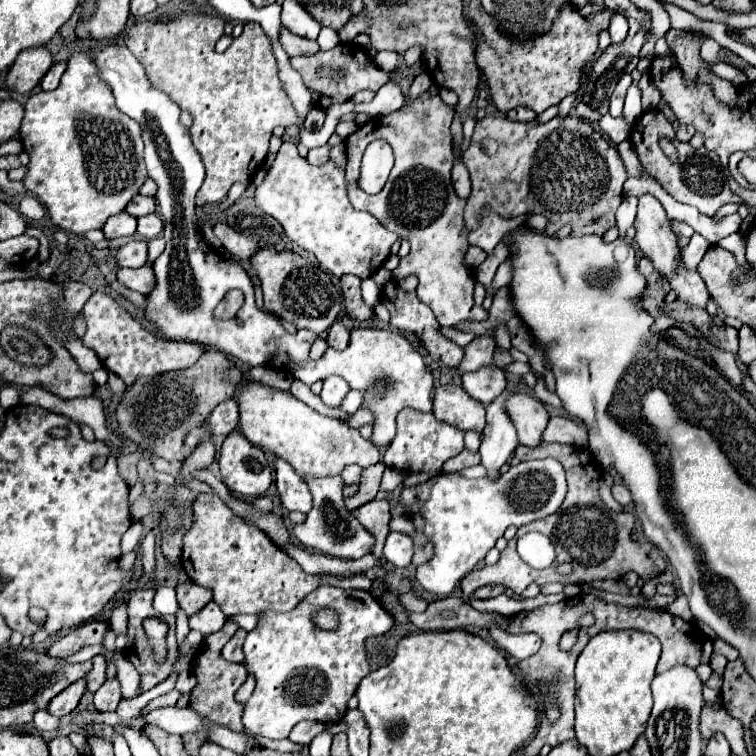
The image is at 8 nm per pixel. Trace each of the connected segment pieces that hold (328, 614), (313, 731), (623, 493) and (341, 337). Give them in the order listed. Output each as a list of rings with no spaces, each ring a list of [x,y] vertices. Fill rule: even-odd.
[[[322,608],[314,614],[314,624],[324,630],[334,629],[338,624],[338,615],[330,608]]]
[[[301,721],[291,730],[289,739],[296,744],[308,746],[310,742],[324,730],[324,723]]]
[[[616,484],[616,486],[612,488],[612,494],[614,494],[616,502],[622,504],[622,506],[628,506],[628,504],[632,502],[632,494],[628,492],[628,488],[626,488],[624,484]]]
[[[334,322],[328,328],[328,336],[326,336],[328,346],[332,346],[336,350],[342,350],[344,346],[348,346],[348,338],[350,338],[350,332],[348,332],[348,328],[342,322]]]

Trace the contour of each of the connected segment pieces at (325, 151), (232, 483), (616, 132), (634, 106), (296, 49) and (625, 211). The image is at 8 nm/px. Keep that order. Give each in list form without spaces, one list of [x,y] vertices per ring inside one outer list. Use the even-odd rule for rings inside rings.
[[[324,144],[320,148],[312,148],[306,158],[310,164],[324,164],[330,158],[330,144]]]
[[[230,432],[222,442],[218,464],[222,482],[230,492],[242,496],[260,496],[272,482],[270,464],[264,452],[252,446],[238,432]]]
[[[609,113],[602,116],[597,125],[599,130],[608,137],[612,144],[620,144],[620,142],[628,140],[628,136],[630,136],[630,128],[622,120],[613,118]]]
[[[636,70],[636,72],[632,72],[632,76],[634,76],[634,84],[632,84],[630,90],[628,90],[628,102],[626,102],[624,112],[622,112],[622,118],[624,118],[624,122],[626,122],[628,126],[634,126],[636,120],[642,116],[640,90],[638,90],[638,86],[636,86],[636,82],[638,82],[638,78],[640,78],[640,72]]]
[[[282,28],[282,32],[280,32],[280,42],[282,42],[288,56],[310,56],[310,54],[316,54],[320,50],[316,40],[294,36],[286,28]]]
[[[624,196],[622,204],[616,211],[616,224],[619,229],[619,238],[626,236],[626,230],[633,225],[637,215],[638,198]]]

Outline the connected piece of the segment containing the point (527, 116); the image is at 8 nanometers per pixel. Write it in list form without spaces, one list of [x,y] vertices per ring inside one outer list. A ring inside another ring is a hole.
[[[524,106],[514,108],[514,110],[510,112],[510,120],[518,120],[518,122],[530,122],[530,120],[534,120],[534,118],[536,118],[536,112],[532,112],[530,108],[524,108]]]

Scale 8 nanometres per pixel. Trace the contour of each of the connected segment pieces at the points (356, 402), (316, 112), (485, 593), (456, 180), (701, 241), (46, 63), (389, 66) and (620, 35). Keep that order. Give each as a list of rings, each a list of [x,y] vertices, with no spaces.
[[[350,390],[350,392],[346,394],[346,398],[342,400],[342,404],[340,404],[340,410],[352,414],[352,412],[356,412],[360,406],[362,406],[362,392]]]
[[[313,108],[308,113],[304,125],[306,128],[316,132],[322,128],[325,118],[326,114],[321,109]]]
[[[484,586],[484,588],[478,588],[474,592],[474,598],[488,600],[488,598],[494,598],[494,596],[500,596],[500,594],[504,594],[504,586]]]
[[[456,160],[454,168],[452,168],[452,184],[456,190],[456,196],[466,200],[470,196],[470,178],[468,178],[468,170],[464,170],[464,164],[460,160]]]
[[[694,233],[690,237],[689,243],[681,251],[686,268],[695,269],[709,247],[710,243],[705,238]]]
[[[46,46],[28,48],[20,52],[20,56],[16,58],[16,64],[12,64],[6,82],[14,92],[20,92],[20,94],[30,92],[44,78],[44,74],[50,70],[52,64],[54,60]]]
[[[379,51],[374,57],[374,63],[386,72],[393,72],[399,66],[400,56],[394,51]]]
[[[614,12],[608,24],[608,32],[612,36],[612,42],[622,42],[628,34],[628,20],[620,12]]]

